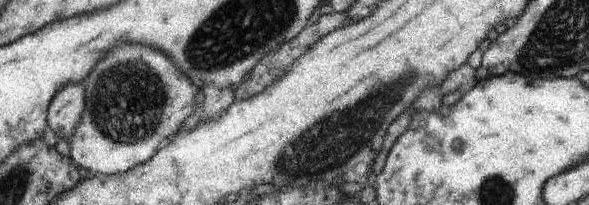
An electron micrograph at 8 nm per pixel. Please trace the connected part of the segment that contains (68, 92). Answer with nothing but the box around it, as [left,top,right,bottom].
[47,83,85,141]

